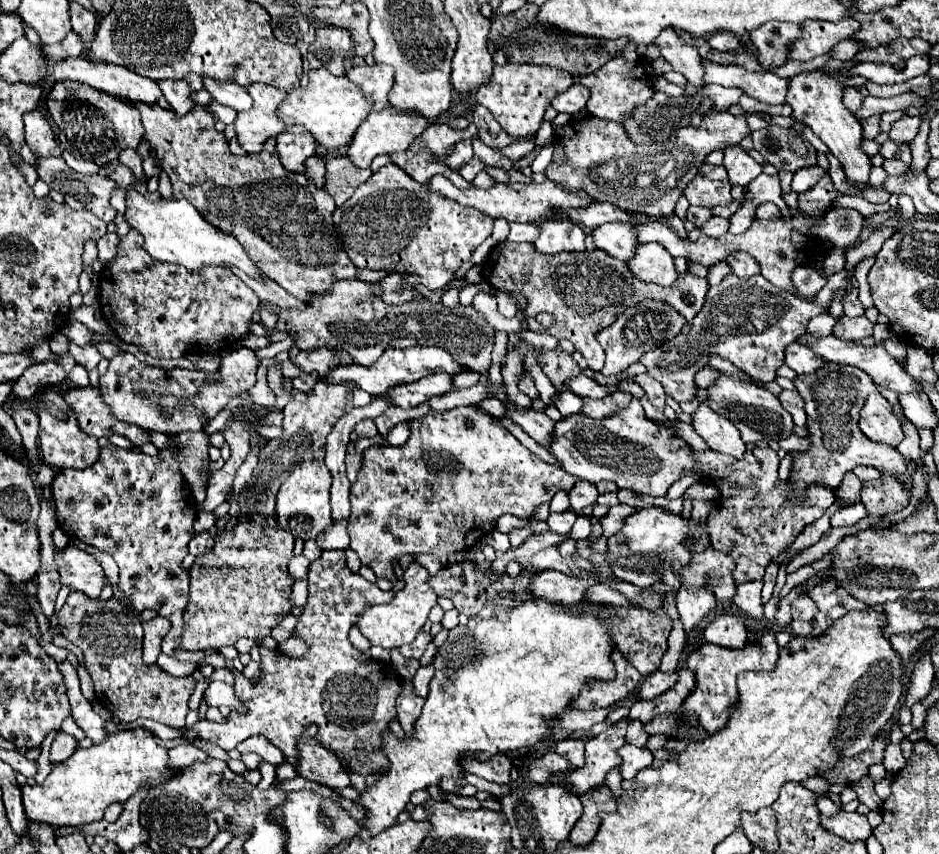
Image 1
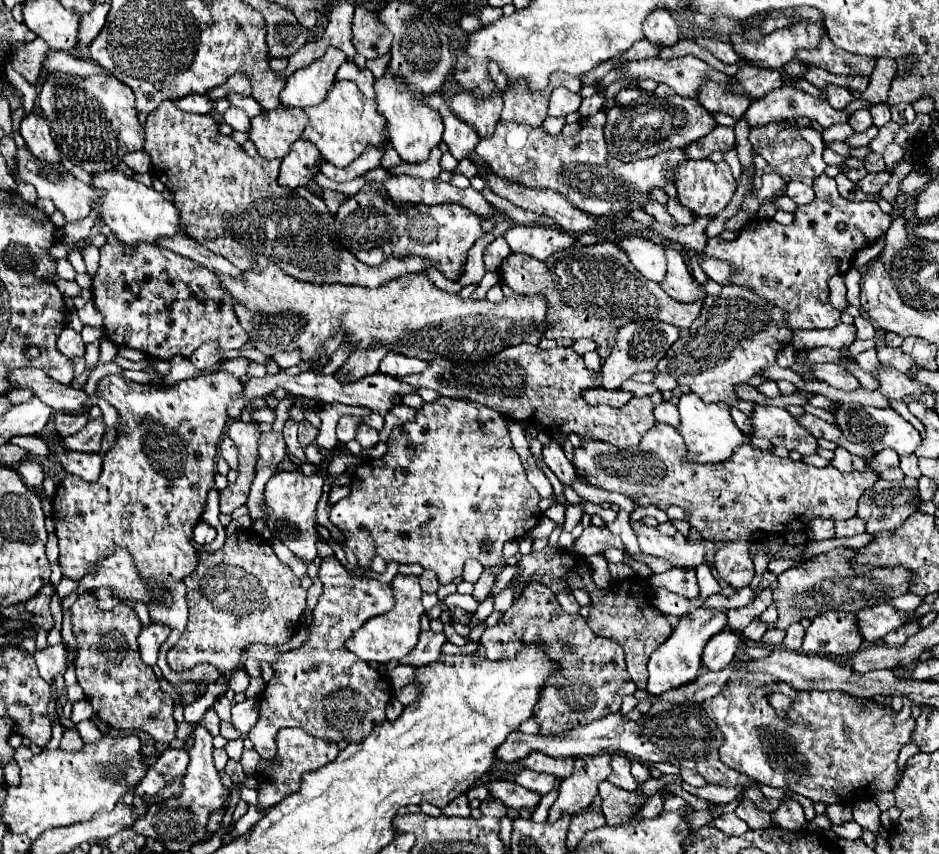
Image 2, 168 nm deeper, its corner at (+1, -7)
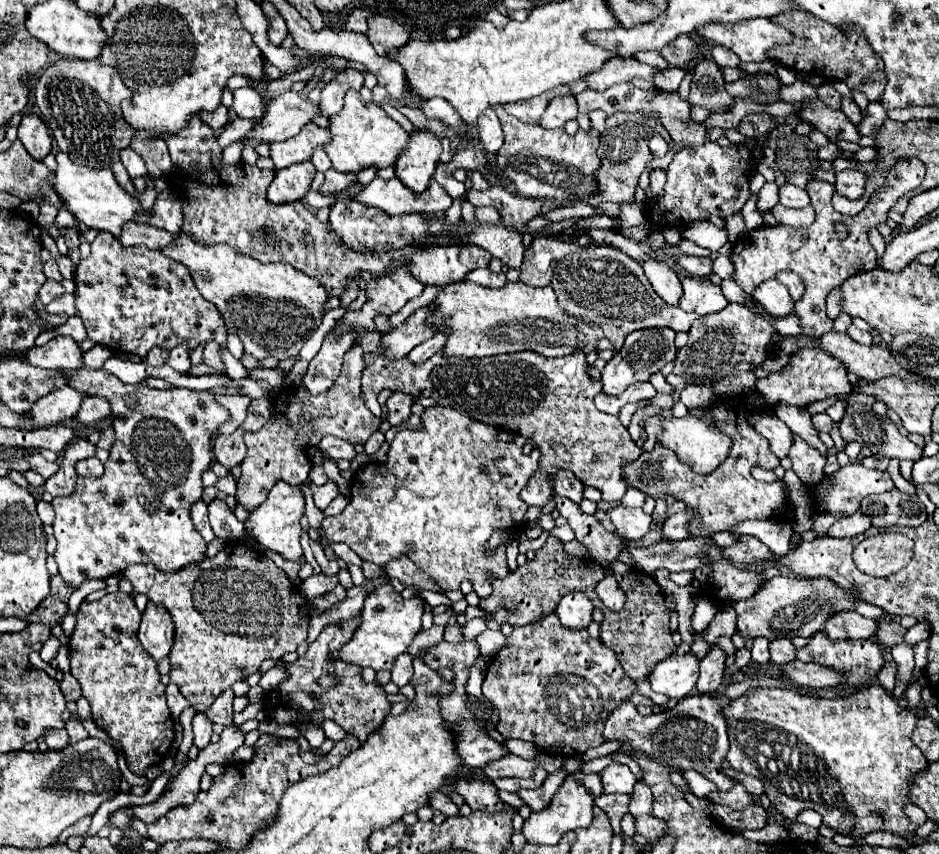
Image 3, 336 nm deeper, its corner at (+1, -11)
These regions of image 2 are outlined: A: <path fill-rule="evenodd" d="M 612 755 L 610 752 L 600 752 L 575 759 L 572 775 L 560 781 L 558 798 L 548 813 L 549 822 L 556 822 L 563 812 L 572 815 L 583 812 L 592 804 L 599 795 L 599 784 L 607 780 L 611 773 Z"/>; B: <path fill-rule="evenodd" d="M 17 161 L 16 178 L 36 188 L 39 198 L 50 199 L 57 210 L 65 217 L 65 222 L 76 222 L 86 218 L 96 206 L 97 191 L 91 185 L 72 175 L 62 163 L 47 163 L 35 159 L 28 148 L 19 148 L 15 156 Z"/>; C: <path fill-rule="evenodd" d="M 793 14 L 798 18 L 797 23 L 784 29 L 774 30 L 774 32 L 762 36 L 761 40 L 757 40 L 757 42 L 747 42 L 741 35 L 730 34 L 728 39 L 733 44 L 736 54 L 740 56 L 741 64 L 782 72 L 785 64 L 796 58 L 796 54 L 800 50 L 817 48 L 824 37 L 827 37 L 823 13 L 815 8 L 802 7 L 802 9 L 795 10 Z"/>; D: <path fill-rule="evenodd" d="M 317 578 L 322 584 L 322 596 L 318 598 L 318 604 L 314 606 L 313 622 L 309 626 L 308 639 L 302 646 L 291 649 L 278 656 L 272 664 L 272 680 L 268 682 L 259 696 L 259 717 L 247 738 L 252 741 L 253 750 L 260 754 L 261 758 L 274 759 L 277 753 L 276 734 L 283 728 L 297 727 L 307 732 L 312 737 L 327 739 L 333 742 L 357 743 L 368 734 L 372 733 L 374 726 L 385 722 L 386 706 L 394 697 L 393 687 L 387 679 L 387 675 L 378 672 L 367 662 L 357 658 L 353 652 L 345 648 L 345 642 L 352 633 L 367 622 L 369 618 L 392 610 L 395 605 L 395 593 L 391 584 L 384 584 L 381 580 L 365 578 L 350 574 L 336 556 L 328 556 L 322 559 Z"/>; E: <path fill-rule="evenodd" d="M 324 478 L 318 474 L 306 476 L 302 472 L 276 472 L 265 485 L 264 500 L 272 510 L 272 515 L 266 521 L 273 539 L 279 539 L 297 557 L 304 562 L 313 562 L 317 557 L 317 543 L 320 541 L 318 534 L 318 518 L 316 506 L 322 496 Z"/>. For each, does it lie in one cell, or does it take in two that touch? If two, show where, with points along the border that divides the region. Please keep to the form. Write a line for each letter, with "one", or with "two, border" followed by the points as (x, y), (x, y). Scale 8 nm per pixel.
A: one
B: one
C: one
D: one
E: one

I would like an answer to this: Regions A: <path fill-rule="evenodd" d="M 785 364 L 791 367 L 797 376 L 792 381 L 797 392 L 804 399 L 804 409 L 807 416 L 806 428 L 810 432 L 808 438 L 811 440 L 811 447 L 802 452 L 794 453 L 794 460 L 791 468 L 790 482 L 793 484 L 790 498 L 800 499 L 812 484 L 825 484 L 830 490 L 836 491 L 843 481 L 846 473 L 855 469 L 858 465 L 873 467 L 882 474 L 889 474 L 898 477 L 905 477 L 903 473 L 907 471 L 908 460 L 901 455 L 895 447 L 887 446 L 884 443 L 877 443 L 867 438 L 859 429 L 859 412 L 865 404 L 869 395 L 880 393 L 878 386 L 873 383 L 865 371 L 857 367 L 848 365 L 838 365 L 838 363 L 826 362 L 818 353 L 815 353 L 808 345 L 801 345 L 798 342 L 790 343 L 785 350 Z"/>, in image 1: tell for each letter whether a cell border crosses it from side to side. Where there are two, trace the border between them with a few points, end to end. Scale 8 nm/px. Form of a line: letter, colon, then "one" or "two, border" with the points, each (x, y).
A: two, border (826, 362), (812, 372), (797, 374)

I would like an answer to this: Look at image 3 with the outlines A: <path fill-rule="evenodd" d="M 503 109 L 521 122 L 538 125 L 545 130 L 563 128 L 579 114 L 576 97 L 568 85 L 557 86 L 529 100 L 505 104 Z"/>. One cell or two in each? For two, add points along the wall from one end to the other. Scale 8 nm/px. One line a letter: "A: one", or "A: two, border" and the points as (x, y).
A: two, border (570, 93), (553, 95), (547, 101), (544, 111), (536, 122), (537, 124)

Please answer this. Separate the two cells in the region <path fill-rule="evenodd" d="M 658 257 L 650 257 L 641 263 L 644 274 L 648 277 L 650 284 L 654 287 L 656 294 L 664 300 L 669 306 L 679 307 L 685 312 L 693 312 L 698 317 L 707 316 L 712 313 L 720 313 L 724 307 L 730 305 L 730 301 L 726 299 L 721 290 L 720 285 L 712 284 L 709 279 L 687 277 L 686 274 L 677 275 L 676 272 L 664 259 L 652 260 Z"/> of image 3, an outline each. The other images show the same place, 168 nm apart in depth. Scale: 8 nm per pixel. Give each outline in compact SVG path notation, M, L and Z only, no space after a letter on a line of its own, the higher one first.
M650 257L641 263L644 274L648 277L650 284L654 287L656 294L669 306L679 307L683 298L683 286L681 286L679 275L664 259L652 260L658 257Z
M681 274L679 279L684 291L679 308L685 312L693 312L698 317L707 316L720 313L731 303L724 296L721 286L712 284L710 278L694 278Z

